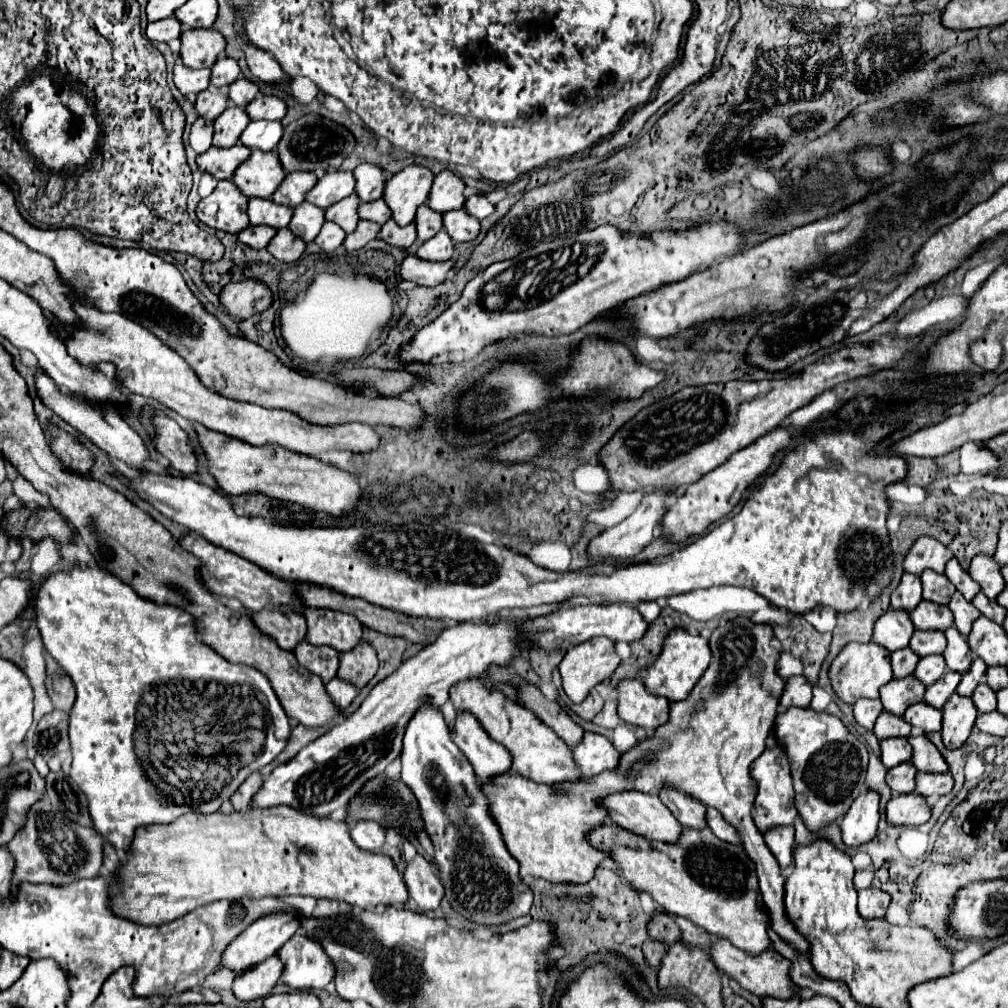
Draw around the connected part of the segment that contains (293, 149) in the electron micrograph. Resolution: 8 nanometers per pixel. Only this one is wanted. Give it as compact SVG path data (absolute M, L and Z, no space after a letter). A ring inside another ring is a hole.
M308 113L284 129L284 135L278 143L278 155L286 173L314 171L318 167L322 167L324 171L332 171L342 165L342 161L354 151L354 147L356 139L352 131L348 131L344 125L320 117L316 113Z

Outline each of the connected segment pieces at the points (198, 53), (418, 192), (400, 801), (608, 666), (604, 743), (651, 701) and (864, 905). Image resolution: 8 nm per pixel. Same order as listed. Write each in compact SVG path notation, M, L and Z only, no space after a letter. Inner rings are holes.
M186 29L180 39L180 57L190 69L212 67L226 49L226 39L216 29Z
M422 165L404 167L386 183L384 201L392 209L392 219L398 225L408 225L416 217L416 209L428 201L434 183L434 173Z
M374 777L374 779L366 781L362 785L362 789L348 803L346 823L352 823L352 821L376 821L384 831L392 829L392 825L394 825L394 829L402 835L412 835L412 833L418 835L424 831L424 821L420 817L418 801L402 779L382 781L382 777ZM408 805L410 805L410 819L408 819Z
M604 637L568 649L558 667L564 693L574 703L582 703L596 683L612 677L618 665L620 657L614 653L614 643Z
M586 733L582 743L574 747L576 763L580 763L580 769L586 777L600 775L602 771L616 771L620 767L622 753L604 737L598 733Z
M624 679L618 683L618 715L632 725L642 729L658 729L668 723L670 701L664 697L654 697L646 691L644 683L638 679Z
M860 889L858 891L858 913L864 919L884 917L890 905L890 895L880 889Z

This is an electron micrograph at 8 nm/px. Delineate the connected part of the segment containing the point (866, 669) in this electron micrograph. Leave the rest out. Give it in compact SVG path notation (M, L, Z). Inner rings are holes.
M848 643L848 647L844 647L840 651L840 655L834 659L832 667L830 667L830 681L832 687L836 691L836 695L844 701L844 703L854 703L860 697L878 697L880 687L884 687L888 681L892 679L892 667L890 667L890 653L880 647L878 643Z

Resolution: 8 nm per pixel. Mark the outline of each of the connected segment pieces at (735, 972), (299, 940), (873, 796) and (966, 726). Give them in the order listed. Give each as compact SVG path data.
M716 941L710 949L710 955L716 963L718 969L722 969L724 973L732 975L746 991L758 995L758 997L778 997L778 999L792 999L794 995L798 995L802 989L792 981L790 977L790 969L792 969L792 961L782 957L780 953L776 953L774 949L764 951L762 955L748 955L744 951L740 951L738 947L734 947L730 941Z
M298 929L278 951L284 971L280 981L296 991L324 989L334 979L334 963L318 941L312 941Z
M874 789L862 791L858 799L850 805L848 813L840 819L842 841L848 847L862 845L876 835L878 821L880 821L878 803L880 803L880 795Z
M954 693L948 703L944 705L944 719L942 719L942 741L948 749L958 749L966 743L974 721L978 717L976 705L972 697L962 697Z

